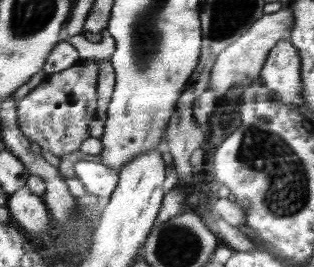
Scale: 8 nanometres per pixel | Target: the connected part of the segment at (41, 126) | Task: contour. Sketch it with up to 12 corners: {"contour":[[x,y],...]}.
{"contour":[[99,63],[46,76],[16,107],[21,132],[56,156],[96,119]]}

